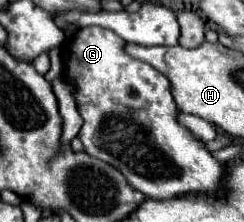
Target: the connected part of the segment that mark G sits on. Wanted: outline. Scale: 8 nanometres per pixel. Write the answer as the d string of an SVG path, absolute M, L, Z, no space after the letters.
M97 26L81 28L75 32L73 40L65 40L61 46L63 76L73 88L77 110L83 118L83 126L77 138L83 142L85 152L115 166L127 182L143 192L147 198L163 200L177 198L185 194L217 194L223 190L225 170L209 154L209 150L197 140L185 126L177 122L177 106L171 94L171 82L157 72L147 62L135 60L125 52L125 40L111 30Z

